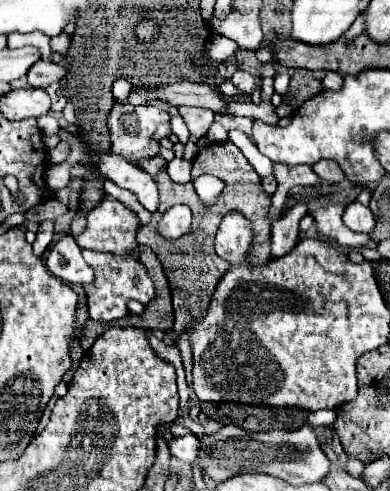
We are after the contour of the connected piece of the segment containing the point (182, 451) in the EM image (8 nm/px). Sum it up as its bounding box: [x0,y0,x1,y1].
[168,433,200,463]

